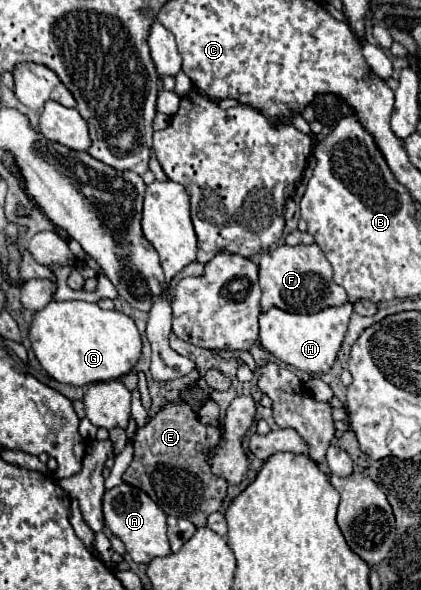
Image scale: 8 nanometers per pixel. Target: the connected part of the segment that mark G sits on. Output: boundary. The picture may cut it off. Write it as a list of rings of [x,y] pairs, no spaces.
[[[51,301],[31,319],[29,341],[41,367],[59,383],[91,385],[119,379],[141,357],[141,337],[125,313],[105,311],[87,301]]]

